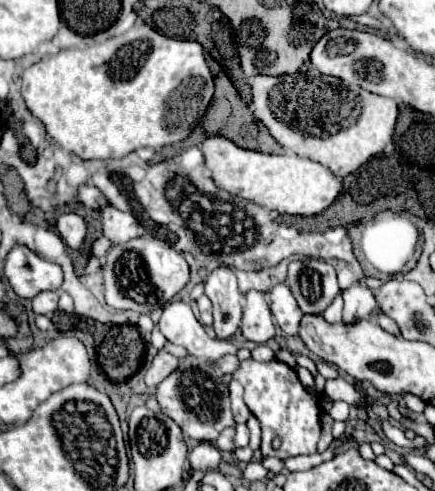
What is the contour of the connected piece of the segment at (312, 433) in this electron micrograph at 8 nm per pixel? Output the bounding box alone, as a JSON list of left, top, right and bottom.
[232,358,322,460]

